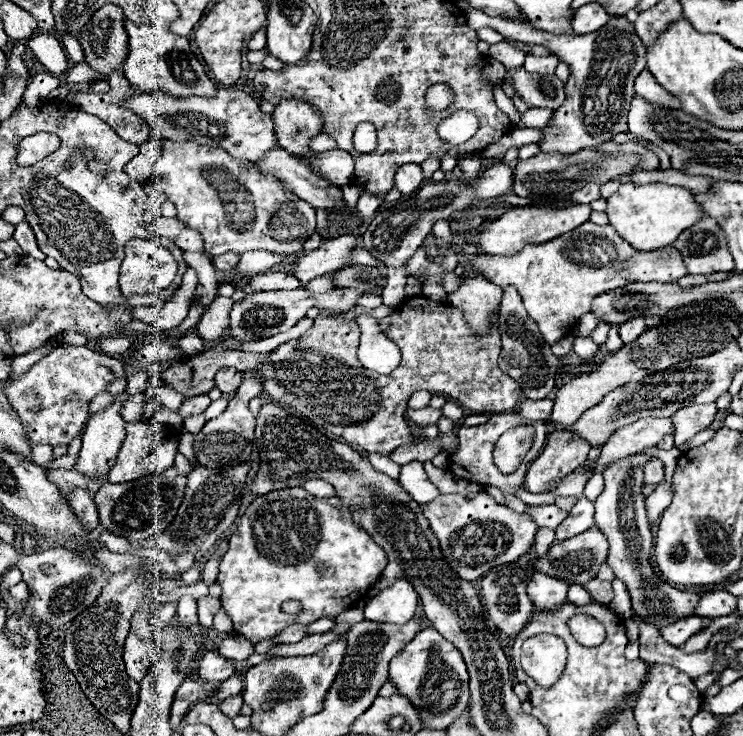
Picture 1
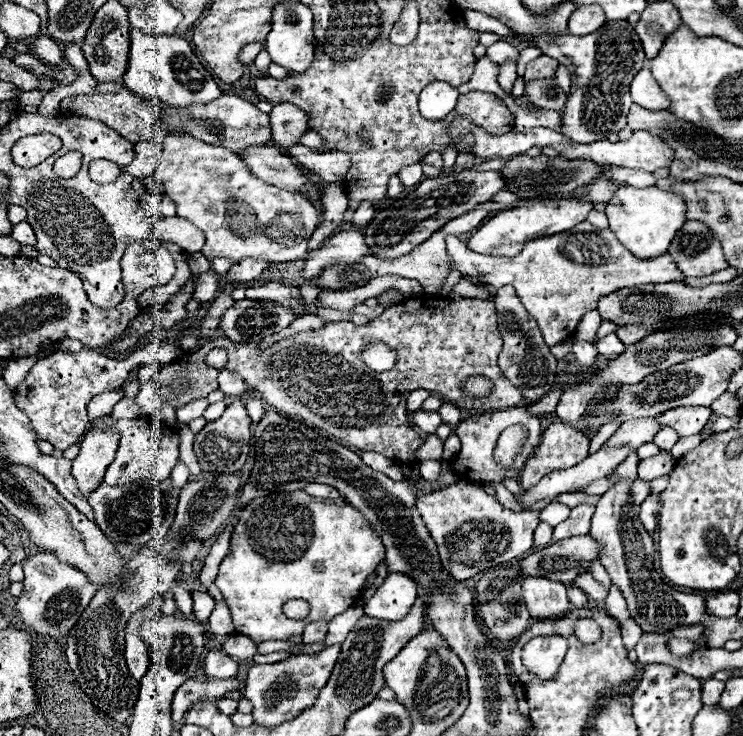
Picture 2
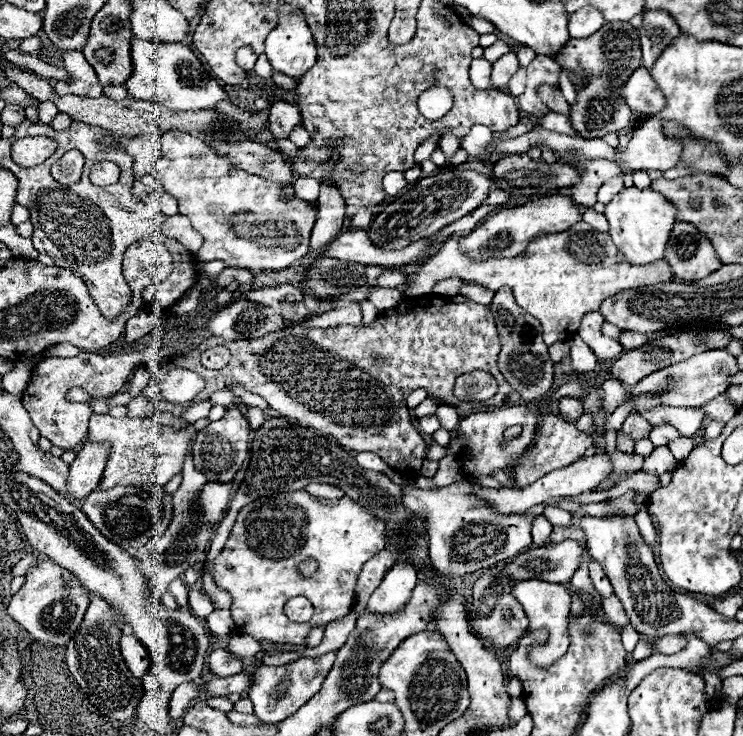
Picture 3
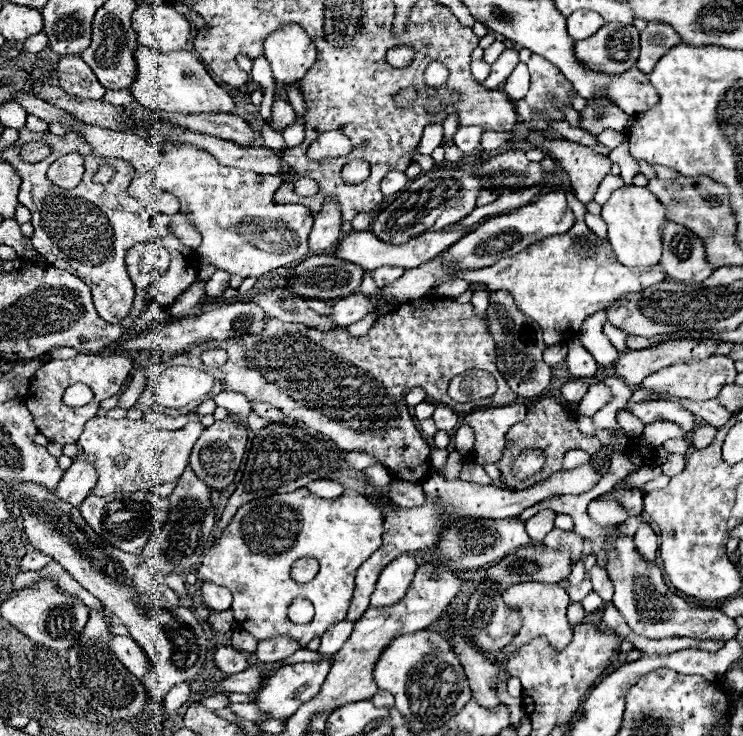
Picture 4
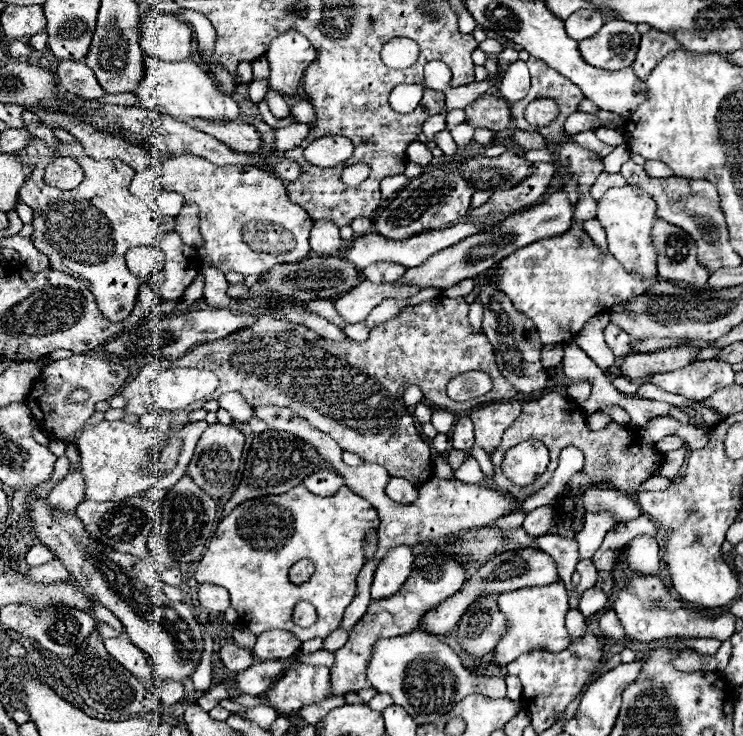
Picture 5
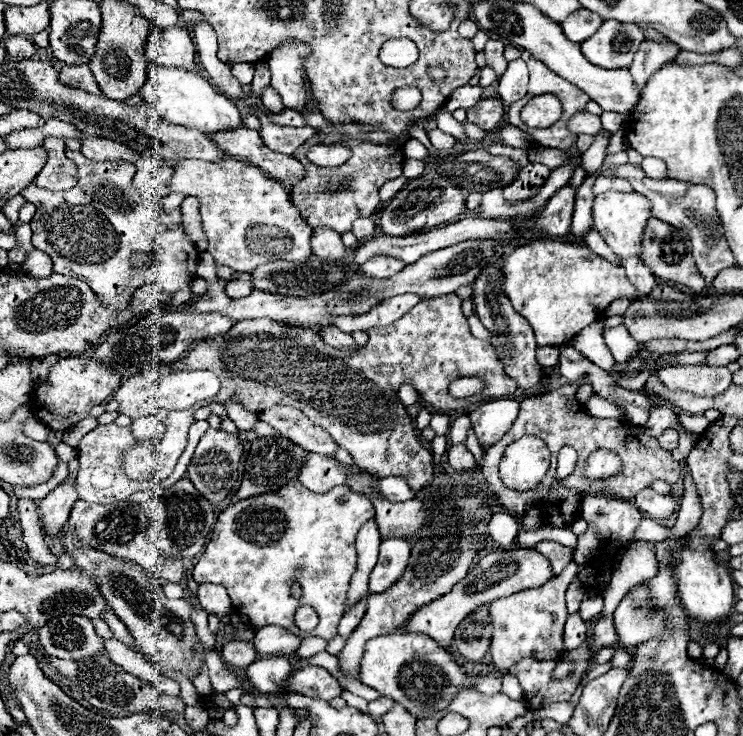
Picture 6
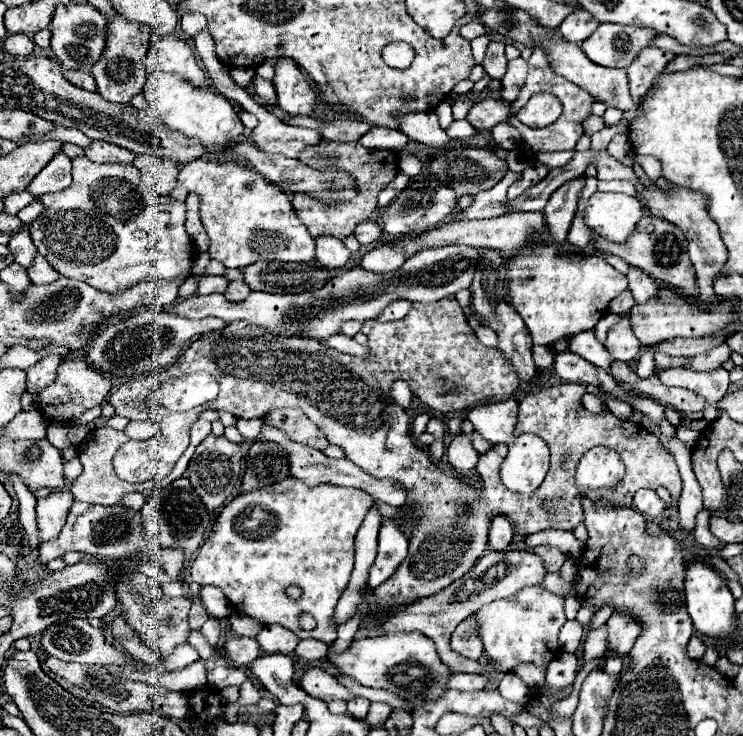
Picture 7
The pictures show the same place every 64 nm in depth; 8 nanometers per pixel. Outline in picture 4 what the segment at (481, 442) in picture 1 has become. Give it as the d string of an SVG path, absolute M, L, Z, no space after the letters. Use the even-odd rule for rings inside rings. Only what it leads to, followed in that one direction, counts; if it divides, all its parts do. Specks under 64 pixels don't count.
M510 404L468 414L462 420L462 424L470 426L476 438L472 450L472 462L476 462L478 466L498 464L508 446L504 438L508 428L514 426L516 422L522 422L524 418L526 418L524 404Z

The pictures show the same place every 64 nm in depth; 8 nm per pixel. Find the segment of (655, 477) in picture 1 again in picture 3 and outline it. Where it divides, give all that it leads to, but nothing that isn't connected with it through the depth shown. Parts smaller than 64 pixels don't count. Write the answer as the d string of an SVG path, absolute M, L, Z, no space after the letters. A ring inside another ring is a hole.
M664 446L664 448L656 448L648 458L644 458L644 464L642 464L642 472L648 472L648 474L666 474L670 470L676 468L676 460L672 456L672 452Z

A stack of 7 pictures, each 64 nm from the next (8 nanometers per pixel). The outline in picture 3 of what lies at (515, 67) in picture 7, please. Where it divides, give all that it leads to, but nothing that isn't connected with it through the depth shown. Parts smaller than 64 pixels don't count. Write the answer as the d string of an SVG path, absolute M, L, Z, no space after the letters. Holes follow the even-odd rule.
M518 70L514 76L512 76L512 80L510 80L510 84L508 84L508 92L514 96L514 98L518 98L520 94L524 94L524 88L526 88L526 70Z

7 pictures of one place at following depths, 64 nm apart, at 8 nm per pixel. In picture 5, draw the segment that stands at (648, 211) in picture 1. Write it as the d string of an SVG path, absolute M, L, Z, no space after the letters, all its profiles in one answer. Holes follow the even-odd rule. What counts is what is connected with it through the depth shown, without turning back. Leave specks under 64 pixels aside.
M622 186L612 188L606 196L598 202L598 216L596 216L608 236L608 250L610 254L632 274L640 274L646 278L656 276L656 248L652 244L652 226L656 222L656 202L636 186Z

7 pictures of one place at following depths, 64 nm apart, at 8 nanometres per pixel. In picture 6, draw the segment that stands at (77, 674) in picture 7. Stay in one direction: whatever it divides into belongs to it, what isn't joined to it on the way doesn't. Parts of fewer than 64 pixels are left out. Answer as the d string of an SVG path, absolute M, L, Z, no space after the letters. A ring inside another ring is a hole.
M52 658L52 662L50 662L60 674L64 674L64 676L76 676L78 674L78 666L76 666L76 662L72 662L72 660L60 660L60 658Z

